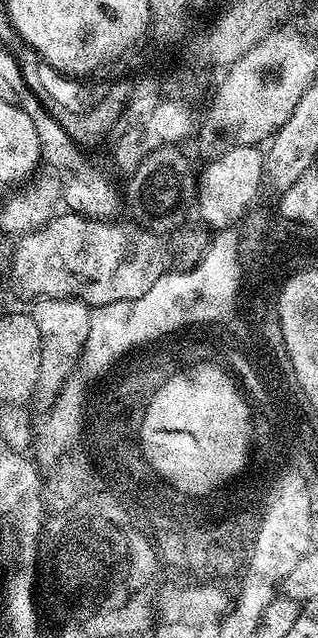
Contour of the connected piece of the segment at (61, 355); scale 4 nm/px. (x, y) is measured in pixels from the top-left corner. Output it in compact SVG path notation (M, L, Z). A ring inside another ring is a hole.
M39 299L38 304L32 309L32 315L36 322L36 330L40 333L40 375L36 378L36 390L32 397L32 404L35 409L45 410L52 406L52 402L56 402L56 394L60 394L60 390L64 386L64 382L71 379L70 372L79 367L82 359L82 351L84 350L84 342L88 342L88 322L92 311L91 305L85 304L82 300L43 300Z

